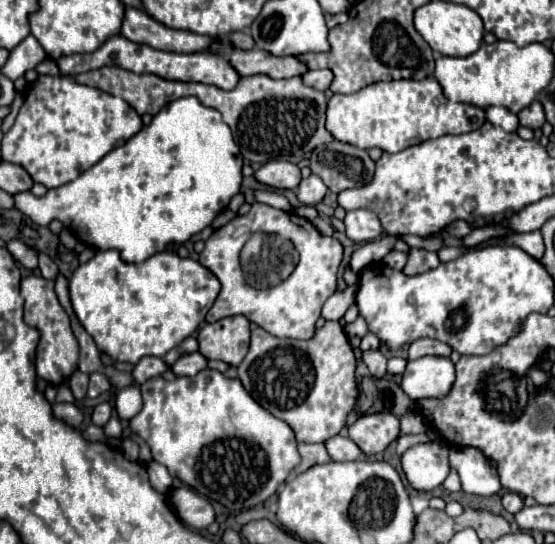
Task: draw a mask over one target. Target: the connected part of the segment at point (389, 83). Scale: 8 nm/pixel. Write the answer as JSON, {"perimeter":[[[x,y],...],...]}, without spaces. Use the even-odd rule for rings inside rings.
{"perimeter":[[[434,78],[382,80],[354,94],[334,94],[328,100],[326,116],[326,128],[336,140],[364,150],[380,148],[384,152],[402,152],[418,140],[440,138],[444,134],[466,134],[486,122],[482,108],[444,100],[442,88]]]}

